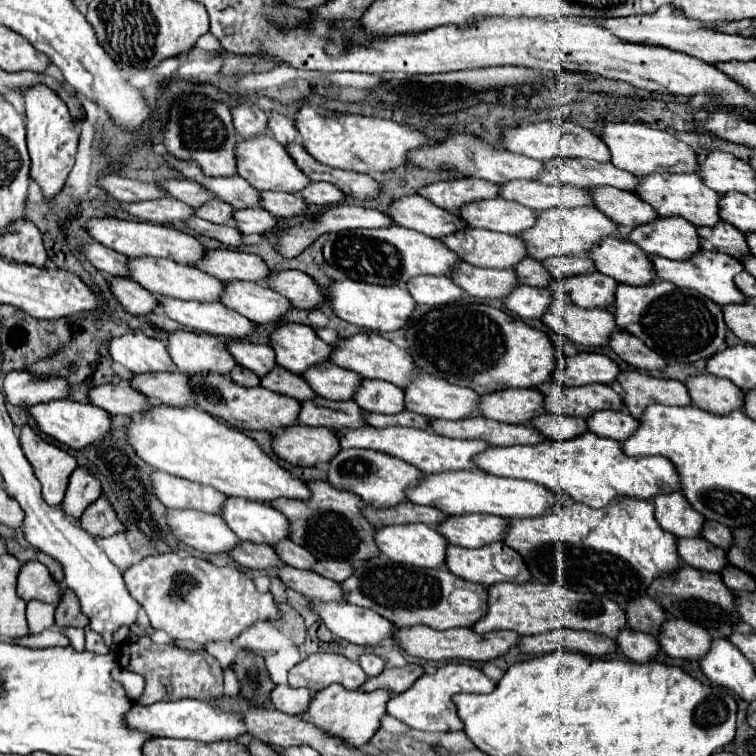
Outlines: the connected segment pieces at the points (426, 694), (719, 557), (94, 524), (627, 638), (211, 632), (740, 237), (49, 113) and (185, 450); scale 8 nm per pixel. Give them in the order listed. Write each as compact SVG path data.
M450 663L446 667L436 669L436 673L424 673L408 691L394 695L386 703L386 711L400 719L402 723L420 729L420 731L460 731L462 721L456 715L456 705L452 703L452 695L456 693L490 693L496 687L492 679L488 679L480 669Z
M702 537L696 539L678 539L678 553L686 565L692 565L696 569L704 571L716 571L720 573L730 565L726 551L718 549L716 545L710 545Z
M102 493L94 505L90 505L82 517L80 517L82 529L86 529L90 535L100 535L100 537L110 537L118 531L124 531L124 525L120 523L114 507L110 505L108 497Z
M630 627L622 629L622 633L618 635L618 647L628 659L642 665L654 661L660 653L660 643L654 635L630 631Z
M176 553L152 555L132 565L124 573L124 581L128 585L130 595L144 607L150 619L150 625L154 629L166 631L172 639L192 641L202 647L210 641L232 641L244 629L252 627L256 621L278 621L282 617L282 611L278 609L272 593L260 593L254 581L248 579L240 569L228 567L228 565L216 567L210 561L204 561L198 557L180 557Z
M720 221L714 229L698 229L698 233L700 233L702 249L726 253L734 259L752 255L748 249L748 243L746 243L746 235L740 229L732 227L730 223Z
M46 85L30 87L24 91L26 97L26 139L30 151L30 175L40 185L42 195L52 201L64 187L70 169L74 167L80 125L72 121L66 103Z
M156 405L152 411L132 421L128 441L138 457L158 471L214 487L228 497L242 497L258 503L272 503L282 497L300 501L310 499L308 483L280 467L270 455L264 453L256 439L220 423L216 417L198 407L178 409Z

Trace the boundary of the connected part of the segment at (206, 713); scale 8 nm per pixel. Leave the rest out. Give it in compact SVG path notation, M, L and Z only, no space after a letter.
M182 699L182 701L160 701L152 703L148 707L134 703L132 709L124 715L126 725L130 729L148 733L152 737L174 737L174 739L196 739L196 741L232 741L238 735L246 733L246 727L242 725L240 715L234 713L222 713L212 709L208 701L194 701L194 699Z

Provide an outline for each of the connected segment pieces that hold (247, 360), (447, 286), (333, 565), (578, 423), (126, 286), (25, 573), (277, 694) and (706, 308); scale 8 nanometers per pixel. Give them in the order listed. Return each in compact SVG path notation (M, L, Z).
M230 341L232 357L246 369L254 371L258 377L268 375L276 367L274 349L268 345L256 345L250 341Z
M414 277L414 281L410 281L408 285L410 295L414 297L414 301L418 301L420 305L430 305L430 307L440 307L440 305L448 305L454 301L460 301L464 297L464 291L450 279L450 277Z
M320 561L318 569L314 569L314 571L328 577L328 579L334 579L334 581L342 583L354 573L354 567L346 561Z
M546 413L546 417L538 417L538 421L532 421L532 425L548 439L566 441L574 439L578 435L584 435L588 431L586 419L582 417L566 417L558 413Z
M114 277L110 281L110 285L112 285L112 293L118 297L118 301L124 305L124 309L132 315L150 315L160 309L154 293L150 293L136 281L130 281L124 277Z
M28 561L22 565L18 573L18 585L16 593L24 599L40 599L46 603L58 603L60 589L52 581L48 569L40 561Z
M276 685L270 693L272 705L288 715L300 715L310 701L310 689L294 689L290 685Z
M662 279L646 287L632 287L624 283L618 285L616 321L620 329L642 339L650 349L666 357L668 363L682 359L694 363L698 359L708 359L726 347L728 329L724 323L722 307L708 297L694 293L692 289L680 291L680 287Z

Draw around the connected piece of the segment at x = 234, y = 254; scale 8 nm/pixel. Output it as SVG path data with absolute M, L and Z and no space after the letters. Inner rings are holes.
M210 249L206 261L200 265L202 271L214 275L222 283L226 281L264 281L270 277L268 265L258 257L234 249Z

